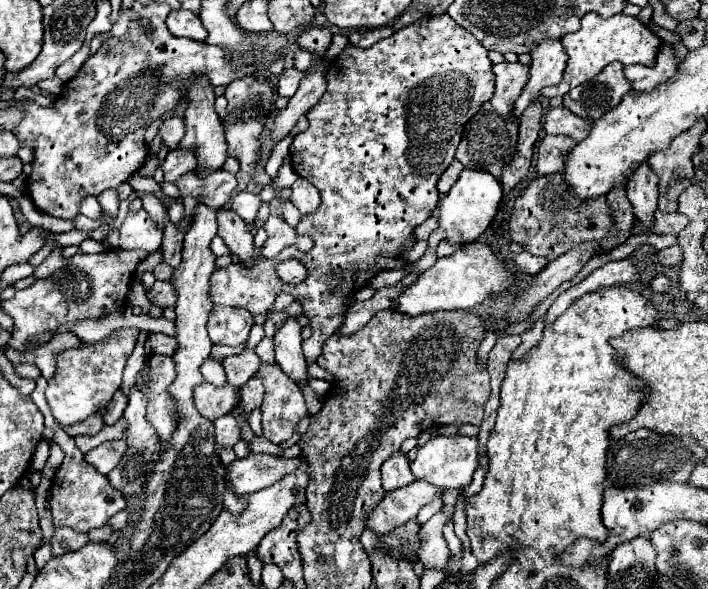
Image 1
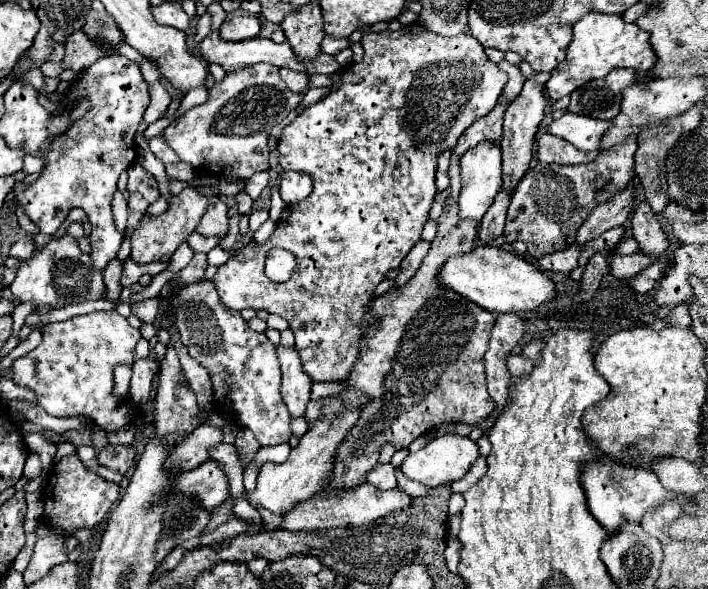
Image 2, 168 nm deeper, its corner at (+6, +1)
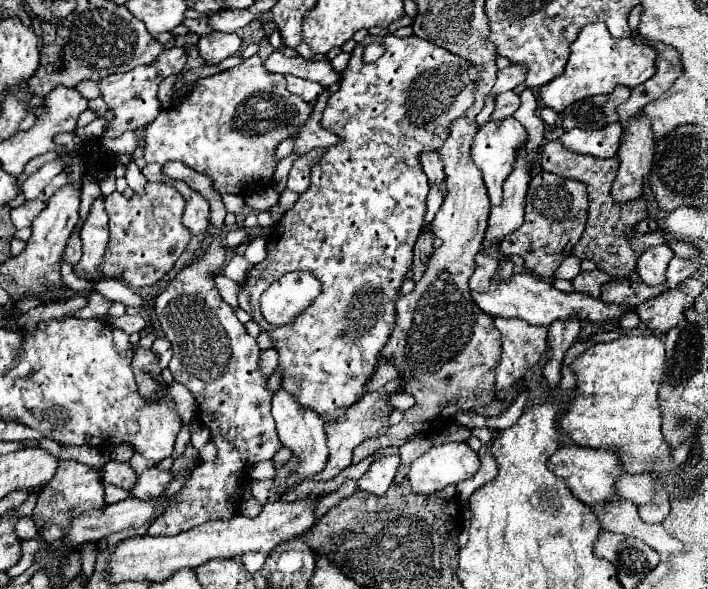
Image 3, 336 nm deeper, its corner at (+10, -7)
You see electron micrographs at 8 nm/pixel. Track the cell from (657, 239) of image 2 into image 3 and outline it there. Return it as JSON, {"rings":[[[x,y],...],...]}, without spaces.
{"rings":[[[656,245],[640,253],[636,263],[636,273],[642,281],[648,285],[662,285],[664,273],[668,269],[668,261],[674,257],[672,249],[668,245]]]}

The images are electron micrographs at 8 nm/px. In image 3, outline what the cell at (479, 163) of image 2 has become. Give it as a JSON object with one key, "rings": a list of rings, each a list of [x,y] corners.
{"rings":[[[508,117],[508,119],[502,119],[498,123],[492,123],[488,121],[474,137],[474,143],[472,143],[472,149],[470,149],[470,159],[472,163],[482,171],[482,177],[484,177],[484,185],[488,189],[488,197],[490,197],[490,205],[498,205],[502,201],[502,183],[504,179],[510,175],[512,171],[512,165],[516,161],[516,149],[528,139],[528,133],[526,129],[514,119],[514,117]]]}

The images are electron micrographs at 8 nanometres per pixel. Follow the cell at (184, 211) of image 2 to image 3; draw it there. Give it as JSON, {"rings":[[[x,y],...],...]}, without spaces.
{"rings":[[[148,183],[144,197],[132,199],[114,191],[106,197],[106,211],[110,217],[110,247],[100,265],[106,279],[122,279],[134,287],[154,285],[174,267],[192,239],[190,231],[182,225],[184,199],[166,183]]]}

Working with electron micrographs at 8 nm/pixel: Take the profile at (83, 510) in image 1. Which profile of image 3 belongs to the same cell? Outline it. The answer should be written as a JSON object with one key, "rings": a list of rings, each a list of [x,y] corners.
{"rings":[[[60,461],[58,469],[54,473],[54,479],[46,485],[46,489],[40,493],[36,507],[34,507],[34,523],[38,527],[38,533],[44,541],[58,541],[66,537],[66,531],[78,515],[94,509],[104,509],[108,503],[104,499],[104,487],[100,483],[100,475],[96,467],[78,463],[78,461]]]}

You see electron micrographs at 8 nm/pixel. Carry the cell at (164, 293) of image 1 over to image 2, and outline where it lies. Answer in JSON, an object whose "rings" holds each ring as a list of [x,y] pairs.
{"rings":[[[148,299],[140,305],[132,305],[132,315],[138,317],[142,323],[154,323],[158,317],[158,299]]]}

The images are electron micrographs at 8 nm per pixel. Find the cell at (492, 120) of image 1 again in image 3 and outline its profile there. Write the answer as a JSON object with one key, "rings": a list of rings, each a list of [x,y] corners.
{"rings":[[[506,91],[506,93],[500,93],[496,97],[496,109],[492,113],[492,121],[502,121],[506,117],[512,117],[514,111],[520,107],[520,97],[514,93],[514,91]]]}

